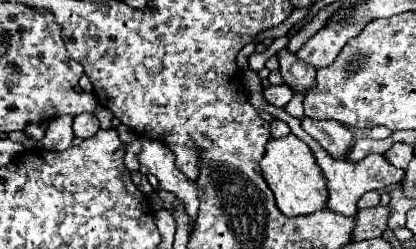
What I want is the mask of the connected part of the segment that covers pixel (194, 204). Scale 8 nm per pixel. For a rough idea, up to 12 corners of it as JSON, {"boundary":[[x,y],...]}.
{"boundary":[[143,139],[139,163],[173,193],[189,215],[189,233],[199,209],[195,181],[175,167],[169,147]]}

